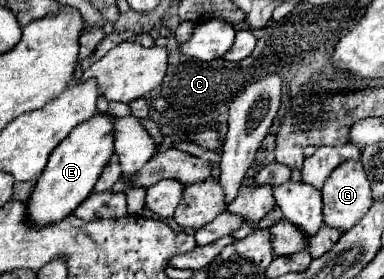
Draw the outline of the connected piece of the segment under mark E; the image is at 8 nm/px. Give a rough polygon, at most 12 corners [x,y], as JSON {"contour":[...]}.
{"contour":[[96,114],[52,152],[28,200],[40,224],[92,194],[114,156],[114,116]]}

